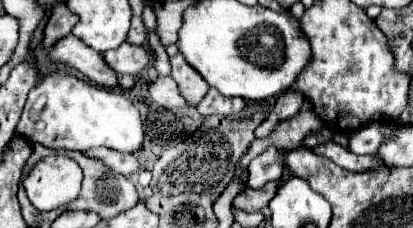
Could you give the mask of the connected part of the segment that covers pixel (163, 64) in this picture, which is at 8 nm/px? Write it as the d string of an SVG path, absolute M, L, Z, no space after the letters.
M149 33L149 45L151 45L153 53L157 55L157 61L155 61L155 69L157 69L157 73L159 73L161 77L169 75L169 73L171 73L169 57L167 57L167 53L165 53L165 47L161 47L161 41L159 41L159 37L157 37L155 33Z

